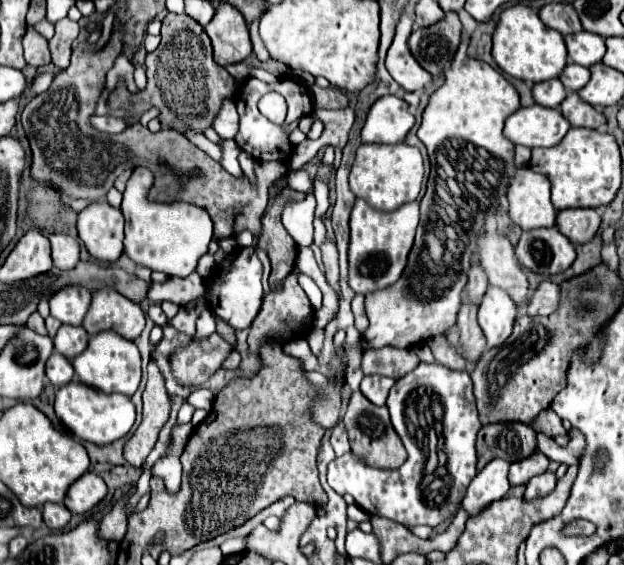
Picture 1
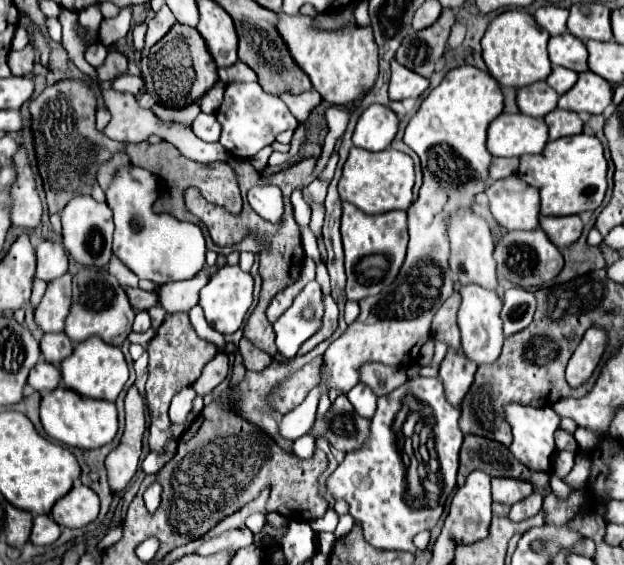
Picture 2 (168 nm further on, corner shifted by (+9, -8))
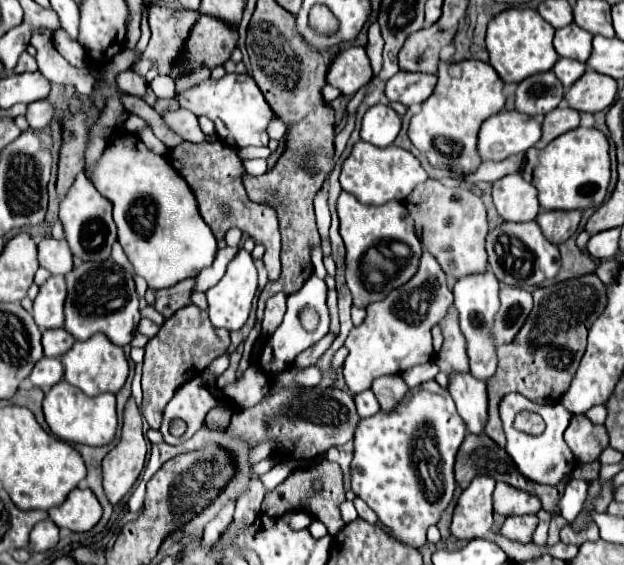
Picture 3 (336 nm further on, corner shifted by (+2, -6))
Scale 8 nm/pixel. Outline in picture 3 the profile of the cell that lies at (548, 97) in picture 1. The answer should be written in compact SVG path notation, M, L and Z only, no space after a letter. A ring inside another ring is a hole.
M552 72L526 78L516 90L516 110L528 116L544 116L562 102L562 84Z

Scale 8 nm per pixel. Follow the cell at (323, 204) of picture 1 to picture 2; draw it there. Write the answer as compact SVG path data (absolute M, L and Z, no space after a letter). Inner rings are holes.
M309 228L303 230L303 250L305 255L312 258L315 263L322 262L316 238L313 238L313 234L311 234Z

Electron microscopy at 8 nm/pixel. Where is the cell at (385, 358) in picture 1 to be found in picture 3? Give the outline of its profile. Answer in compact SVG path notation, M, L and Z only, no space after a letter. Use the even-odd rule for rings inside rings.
M392 374L392 376L376 378L372 384L372 392L378 398L382 410L388 412L392 410L392 406L396 406L396 402L400 402L406 396L408 386L398 374Z

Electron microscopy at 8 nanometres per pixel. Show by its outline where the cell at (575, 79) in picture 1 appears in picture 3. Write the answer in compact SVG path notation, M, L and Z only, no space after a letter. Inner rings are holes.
M560 58L560 60L554 64L554 68L552 68L552 72L554 72L556 78L564 84L566 90L584 74L584 70L586 70L586 64L582 64L582 62L572 62L572 60L568 60L568 58Z

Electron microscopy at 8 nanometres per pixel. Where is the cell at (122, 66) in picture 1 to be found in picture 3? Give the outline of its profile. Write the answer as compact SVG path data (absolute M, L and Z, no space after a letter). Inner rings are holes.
M156 76L156 80L150 82L150 88L158 98L172 98L174 96L174 82L170 76Z

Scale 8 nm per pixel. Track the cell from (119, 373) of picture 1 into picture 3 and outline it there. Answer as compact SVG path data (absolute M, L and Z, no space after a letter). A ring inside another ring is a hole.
M94 334L84 342L74 342L72 350L68 350L68 354L62 356L62 364L64 364L64 380L80 388L88 396L98 396L104 392L116 394L124 386L130 372L124 350L112 344L104 334Z

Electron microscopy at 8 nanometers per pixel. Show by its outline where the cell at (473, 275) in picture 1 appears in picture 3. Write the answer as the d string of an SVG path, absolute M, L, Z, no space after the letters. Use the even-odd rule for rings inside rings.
M452 308L440 322L444 344L436 356L436 364L442 372L450 374L452 370L468 372L468 356L466 356L466 340L458 324L458 310Z

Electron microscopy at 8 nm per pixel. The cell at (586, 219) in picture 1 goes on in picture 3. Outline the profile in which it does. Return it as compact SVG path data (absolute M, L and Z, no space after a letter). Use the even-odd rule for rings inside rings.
M560 210L560 212L540 212L538 214L538 222L540 222L540 228L544 230L544 234L548 234L548 238L552 238L552 242L556 244L562 244L566 242L576 230L578 230L578 224L580 224L580 212L578 210Z

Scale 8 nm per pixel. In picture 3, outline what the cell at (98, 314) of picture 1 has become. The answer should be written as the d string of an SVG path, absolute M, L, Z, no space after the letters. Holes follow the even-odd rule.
M112 260L106 262L82 262L66 276L68 298L64 304L64 328L76 340L88 340L92 334L106 334L116 346L132 342L136 326L140 322L138 294L134 290L132 274Z

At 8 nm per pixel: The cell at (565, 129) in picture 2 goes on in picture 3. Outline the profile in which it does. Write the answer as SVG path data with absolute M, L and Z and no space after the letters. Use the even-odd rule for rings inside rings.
M556 108L552 112L546 114L544 122L542 122L542 138L536 144L536 148L546 148L546 144L550 144L554 138L574 130L580 126L580 112L574 108Z

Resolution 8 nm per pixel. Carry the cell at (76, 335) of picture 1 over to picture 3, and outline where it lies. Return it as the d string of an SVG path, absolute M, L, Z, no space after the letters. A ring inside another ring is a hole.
M64 328L42 332L44 356L48 356L48 358L60 358L62 354L66 354L72 348L72 344L74 344L74 336L68 334Z

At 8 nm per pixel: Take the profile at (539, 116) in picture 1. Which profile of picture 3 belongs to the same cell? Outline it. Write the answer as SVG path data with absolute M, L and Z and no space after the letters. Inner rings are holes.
M502 110L490 116L478 134L478 150L482 160L504 160L526 152L542 136L542 124L522 112Z

